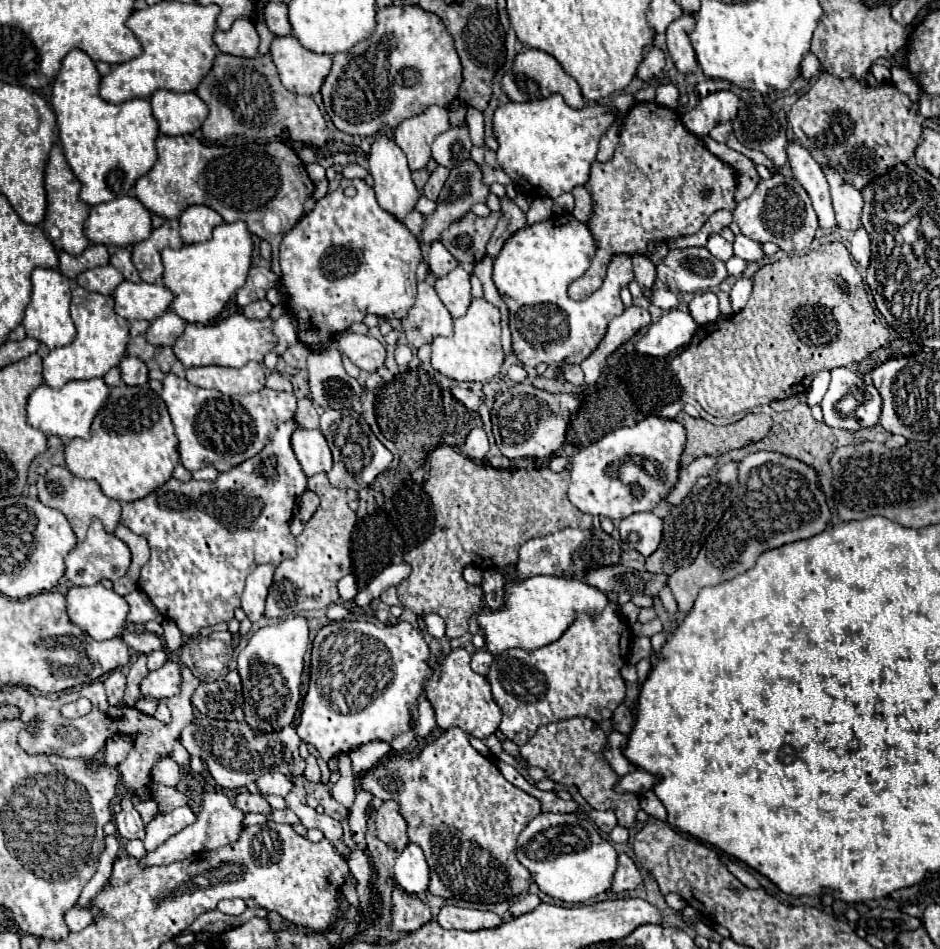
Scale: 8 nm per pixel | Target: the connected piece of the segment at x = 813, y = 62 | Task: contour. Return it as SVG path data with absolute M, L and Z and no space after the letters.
M808 53L808 55L802 59L802 63L800 63L800 77L806 79L806 81L810 81L810 79L814 79L818 73L820 73L820 63L818 63L818 59L816 59L812 53Z

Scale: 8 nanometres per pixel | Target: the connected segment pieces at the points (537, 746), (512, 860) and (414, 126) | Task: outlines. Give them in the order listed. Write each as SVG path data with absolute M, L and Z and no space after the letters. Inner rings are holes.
M570 717L566 721L556 721L538 727L534 737L530 737L530 741L520 747L520 755L530 765L544 769L554 783L560 783L566 789L576 787L592 809L614 809L618 825L632 827L636 823L634 815L638 811L638 795L634 793L620 795L614 791L614 785L618 783L620 777L610 769L610 765L602 757L604 743L606 733L598 727L598 723L586 717Z
M452 727L452 729L444 731L434 743L426 745L426 747L422 749L422 753L420 753L418 757L414 757L414 759L404 759L404 757L400 757L400 755L390 755L390 757L382 759L374 769L370 769L368 773L356 777L356 783L360 785L360 789L368 791L370 795L376 795L376 797L382 799L382 801L394 799L394 801L400 803L400 811L402 811L404 819L408 821L408 837L410 837L412 843L418 843L418 845L422 847L424 855L426 855L426 859L428 859L430 873L432 873L432 875L430 875L428 891L430 891L432 895L438 895L438 897L444 897L444 899L464 899L464 901L470 901L470 903L474 903L474 901L478 901L478 903L500 903L500 901L510 901L512 897L516 897L516 895L520 895L524 889L528 889L528 885L530 885L530 873L528 873L526 867L522 867L522 865L518 863L518 859L514 857L514 849L516 849L516 837L520 835L520 831L540 813L540 801L534 799L534 797L530 797L530 795L524 793L522 789L514 787L510 781L506 781L506 779L502 777L502 773L498 771L496 763L490 761L488 757L480 755L480 753L470 745L470 741L468 741L468 737L466 737L466 733L464 733L462 729Z
M426 107L420 115L404 119L396 129L396 139L408 139L408 149L412 149L412 171L426 167L430 159L430 143L436 135L450 127L448 111L444 107Z

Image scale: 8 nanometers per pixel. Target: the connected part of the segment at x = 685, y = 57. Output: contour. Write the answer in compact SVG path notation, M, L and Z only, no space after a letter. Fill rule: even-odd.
M684 11L682 17L678 17L678 21L672 21L666 29L668 51L676 63L676 69L682 73L694 73L698 67L694 49L688 39L688 33L694 29L694 25L696 25L696 17Z

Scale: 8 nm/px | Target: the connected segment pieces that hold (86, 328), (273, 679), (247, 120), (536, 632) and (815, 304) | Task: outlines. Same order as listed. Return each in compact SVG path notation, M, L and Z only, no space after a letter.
M82 287L72 289L72 321L76 325L76 339L66 347L52 349L44 359L44 381L52 389L60 389L64 383L74 379L104 377L104 373L116 367L126 351L128 343L128 321L114 313L114 299L86 291Z
M288 617L274 625L254 631L248 645L240 651L236 663L242 677L244 715L246 723L256 731L278 731L292 723L300 701L300 675L304 667L304 653L308 649L308 619Z
M218 53L210 73L200 81L196 95L208 105L208 117L202 123L202 133L208 141L222 143L232 137L250 139L292 139L312 147L326 143L326 121L318 105L308 95L290 93L278 79L276 65L270 55L264 57L234 57Z
M506 575L506 597L504 605L496 611L482 607L476 621L484 633L486 647L492 655L502 653L512 647L522 649L540 649L548 643L554 643L576 619L578 613L598 615L606 607L606 595L592 585L586 585L578 579L558 579L550 575L534 575L528 579L518 579L516 575Z
M834 241L834 243L820 245L816 251L808 253L808 255L784 257L784 259L768 263L760 271L756 271L754 273L754 291L752 291L746 307L740 313L736 313L736 315L732 315L732 317L724 319L724 321L714 321L714 323L702 325L696 331L696 335L692 337L690 345L684 347L682 353L676 353L676 355L672 355L668 359L668 367L678 377L684 393L690 395L692 399L696 399L704 411L708 411L714 417L730 417L734 413L746 411L746 409L756 407L756 405L770 403L774 399L786 399L786 397L792 397L796 393L804 393L804 391L808 391L808 387L810 387L810 383L812 383L812 379L816 377L818 371L822 371L822 369L834 369L834 367L846 367L850 363L864 361L872 351L884 347L886 343L890 343L888 327L880 321L880 313L876 311L876 307L874 307L872 299L870 299L870 293L864 289L864 279L860 275L858 263L850 257L850 253L848 253L848 249L846 249L846 245L842 241Z

